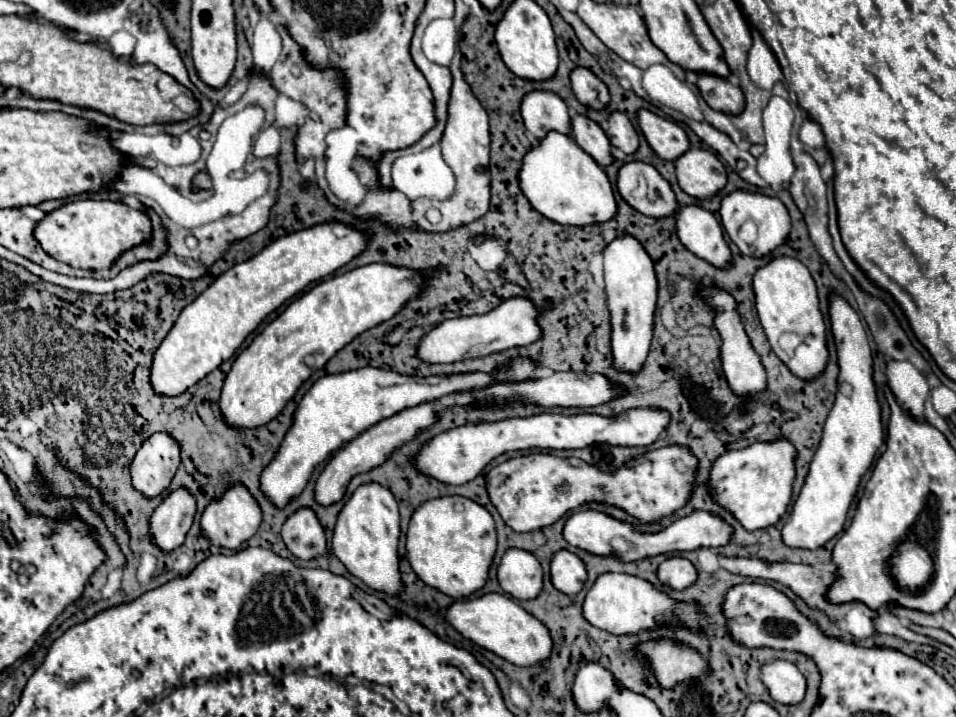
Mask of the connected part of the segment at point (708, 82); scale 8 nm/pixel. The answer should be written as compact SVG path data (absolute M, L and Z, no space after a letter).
M698 73L696 87L700 89L702 99L716 111L742 111L742 91L738 85L734 85L734 81L712 73Z

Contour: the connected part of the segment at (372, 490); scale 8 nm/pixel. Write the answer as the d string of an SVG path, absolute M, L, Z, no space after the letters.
M376 483L360 485L338 515L332 539L332 551L344 563L344 567L354 577L362 579L370 589L394 597L404 591L404 581L400 577L398 537L400 537L400 517L398 517L398 503L392 497L392 493Z

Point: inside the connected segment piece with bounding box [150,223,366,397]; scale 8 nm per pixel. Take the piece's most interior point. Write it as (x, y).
(208, 331)

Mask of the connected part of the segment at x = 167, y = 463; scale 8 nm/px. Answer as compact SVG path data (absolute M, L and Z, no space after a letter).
M154 433L142 443L130 463L132 487L148 499L162 495L180 465L180 447L166 433Z

